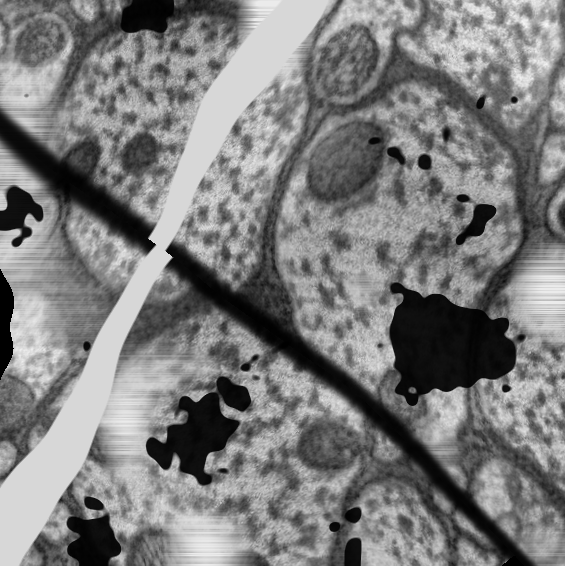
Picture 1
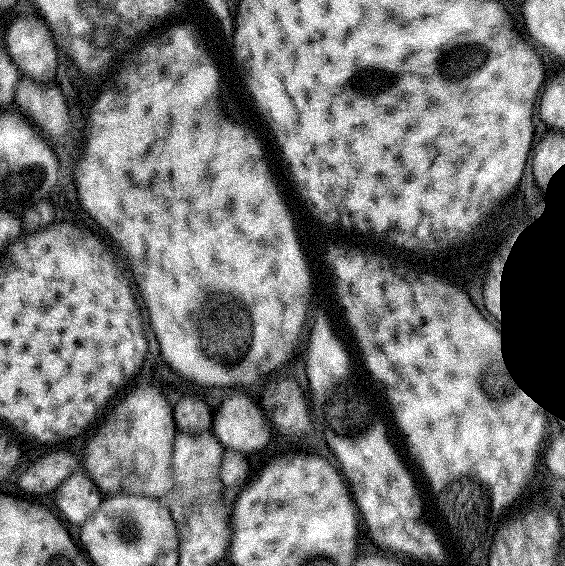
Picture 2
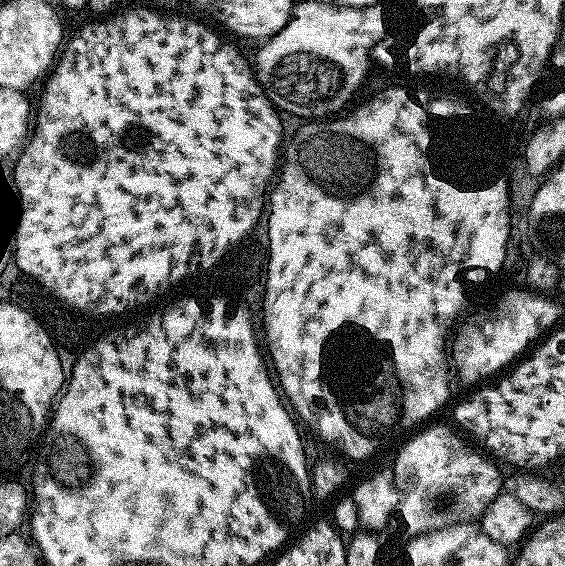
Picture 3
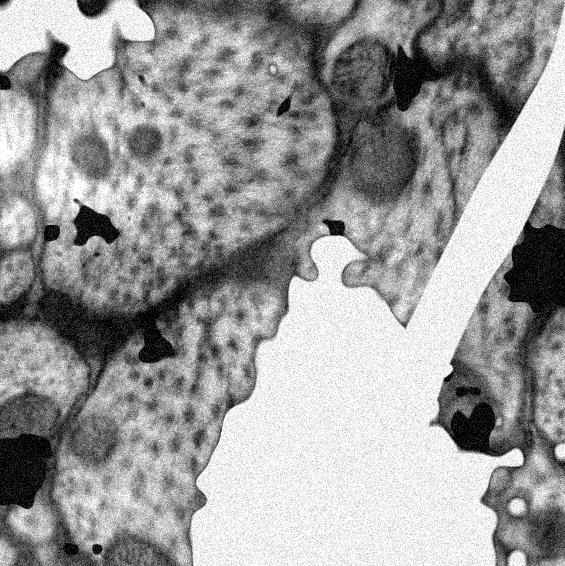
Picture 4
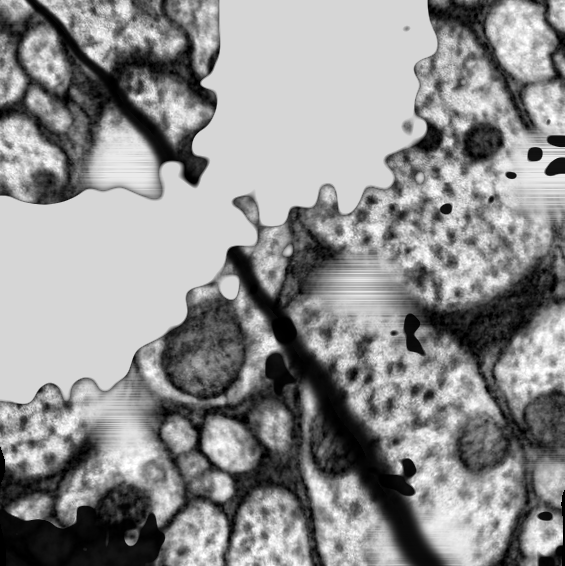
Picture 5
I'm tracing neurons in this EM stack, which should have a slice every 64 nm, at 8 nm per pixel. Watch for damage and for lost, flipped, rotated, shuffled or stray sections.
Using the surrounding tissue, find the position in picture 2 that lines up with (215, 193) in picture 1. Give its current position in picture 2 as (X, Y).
(318, 129)

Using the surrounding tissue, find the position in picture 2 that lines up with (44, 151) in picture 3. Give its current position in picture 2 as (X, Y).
(510, 51)

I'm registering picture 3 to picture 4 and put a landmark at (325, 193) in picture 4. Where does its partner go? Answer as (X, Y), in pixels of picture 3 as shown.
(281, 176)

